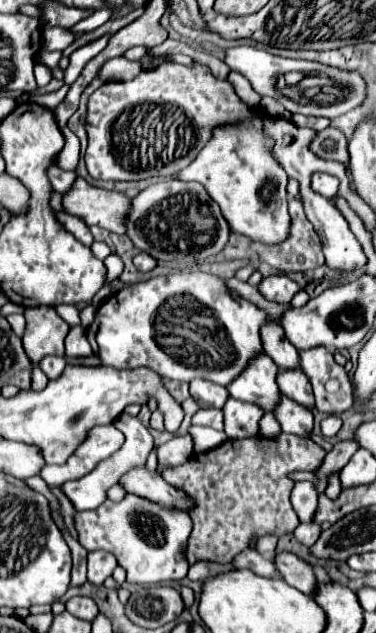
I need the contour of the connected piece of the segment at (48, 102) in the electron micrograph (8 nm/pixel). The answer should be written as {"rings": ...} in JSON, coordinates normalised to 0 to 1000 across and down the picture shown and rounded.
{"rings":[[[170,133],[157,142],[120,148],[120,150],[96,150],[82,148],[77,160],[122,169],[133,174],[144,174],[173,155],[184,136]]]}

